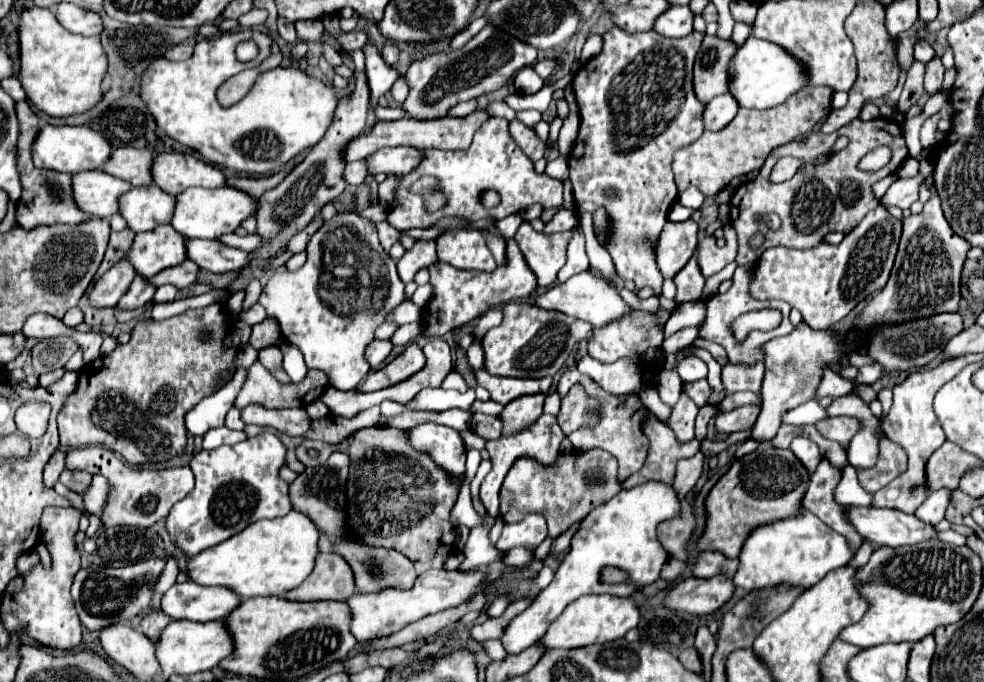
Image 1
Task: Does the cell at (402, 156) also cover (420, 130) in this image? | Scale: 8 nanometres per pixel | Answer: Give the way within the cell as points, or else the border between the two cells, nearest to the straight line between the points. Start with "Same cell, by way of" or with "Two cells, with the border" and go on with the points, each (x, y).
Two cells, with the border (363, 161), (372, 153), (378, 152), (380, 149), (386, 147), (408, 146), (411, 148), (421, 150)

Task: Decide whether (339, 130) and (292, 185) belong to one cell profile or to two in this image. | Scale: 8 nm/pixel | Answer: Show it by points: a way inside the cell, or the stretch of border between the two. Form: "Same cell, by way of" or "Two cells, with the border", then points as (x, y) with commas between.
Same cell, by way of (332, 131)

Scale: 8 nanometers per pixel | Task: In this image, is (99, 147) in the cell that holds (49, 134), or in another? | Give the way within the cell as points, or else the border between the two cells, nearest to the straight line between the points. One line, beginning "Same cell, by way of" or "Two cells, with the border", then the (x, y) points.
Same cell, by way of (93, 153)

